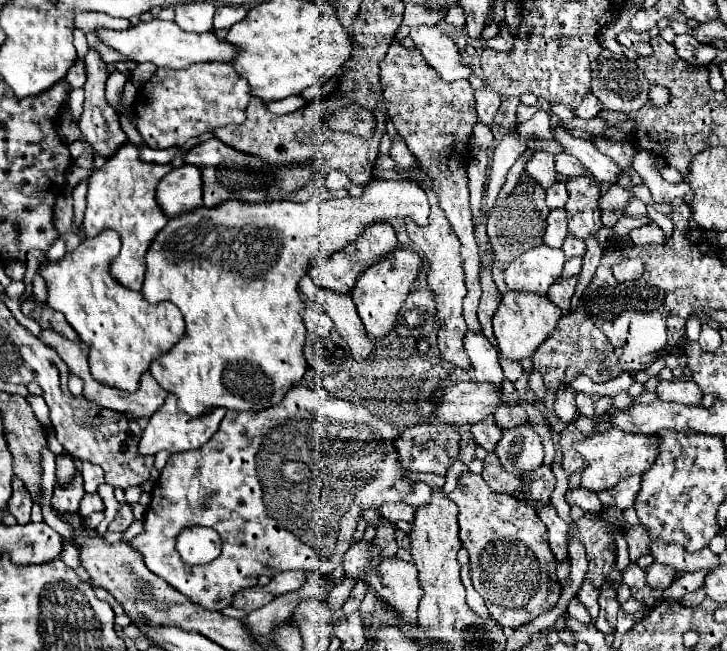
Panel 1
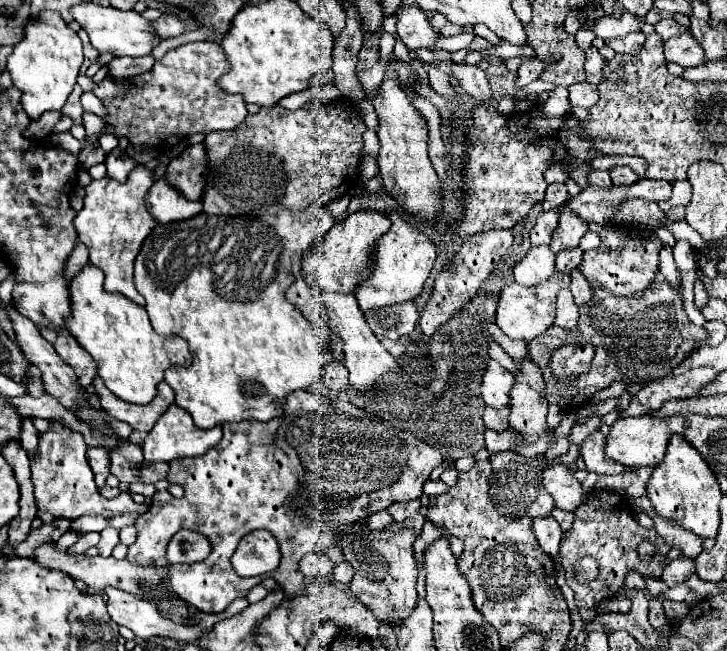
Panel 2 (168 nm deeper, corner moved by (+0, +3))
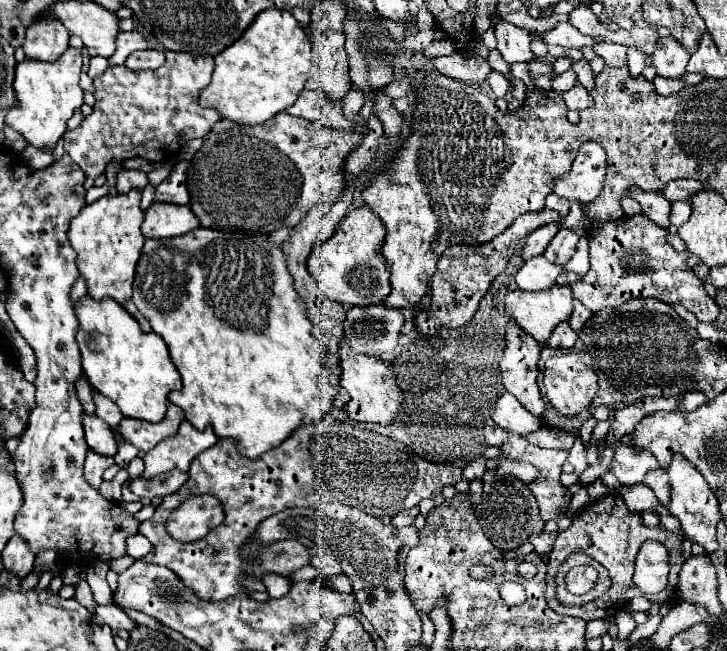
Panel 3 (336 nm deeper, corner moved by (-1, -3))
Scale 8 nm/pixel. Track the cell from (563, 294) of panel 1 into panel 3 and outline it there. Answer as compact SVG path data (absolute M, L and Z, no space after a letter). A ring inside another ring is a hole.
M561 322L555 332L551 334L551 338L547 340L547 346L549 348L573 348L573 344L577 342L577 334L571 330L571 326L565 322Z

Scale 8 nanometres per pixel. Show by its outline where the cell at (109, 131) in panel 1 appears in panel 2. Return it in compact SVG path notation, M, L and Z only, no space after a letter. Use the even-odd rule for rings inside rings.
M114 148L110 154L106 154L104 162L108 168L108 176L118 182L124 182L128 178L128 172L136 166L136 162L132 158L128 158L126 152L120 148Z

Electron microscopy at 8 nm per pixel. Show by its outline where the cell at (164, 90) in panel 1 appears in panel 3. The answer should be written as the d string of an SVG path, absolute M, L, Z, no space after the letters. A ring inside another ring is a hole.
M167 52L167 62L157 70L129 70L127 66L109 66L101 76L93 80L95 106L91 116L87 116L75 130L63 134L65 152L73 162L89 176L97 178L111 160L143 158L149 162L163 161L165 148L175 150L175 144L183 144L193 138L203 138L217 120L219 112L213 108L201 108L197 102L199 90L211 82L213 56L193 56L185 52Z

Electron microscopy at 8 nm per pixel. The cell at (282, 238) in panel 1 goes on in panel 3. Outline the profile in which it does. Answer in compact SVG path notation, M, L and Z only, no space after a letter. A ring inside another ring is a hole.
M199 228L193 230L185 236L177 238L157 238L157 240L145 240L145 246L141 250L141 258L137 262L137 274L133 282L133 304L137 310L149 320L151 330L159 334L167 348L171 362L181 374L183 388L181 392L171 392L169 402L177 404L185 412L185 420L197 428L205 430L211 426L219 438L233 438L237 442L237 450L241 450L241 456L245 458L259 458L267 450L279 446L293 430L299 426L305 426L309 422L319 422L325 414L331 412L333 402L335 402L335 386L329 382L331 372L325 368L323 360L327 356L325 346L321 346L313 334L311 334L311 322L305 318L305 302L299 300L297 292L293 290L293 280L291 274L285 266L285 256L283 250L273 246L267 236L247 236L247 242L241 242L241 236L229 234L229 232L219 232L211 228Z

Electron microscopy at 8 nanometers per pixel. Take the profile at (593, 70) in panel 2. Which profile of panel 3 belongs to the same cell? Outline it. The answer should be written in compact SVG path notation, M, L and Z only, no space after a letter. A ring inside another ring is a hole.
M585 58L573 62L573 72L577 74L577 80L579 80L587 90L591 90L591 88L595 86L595 82L593 82L593 70L591 70L591 66L589 66L589 62L587 62Z

